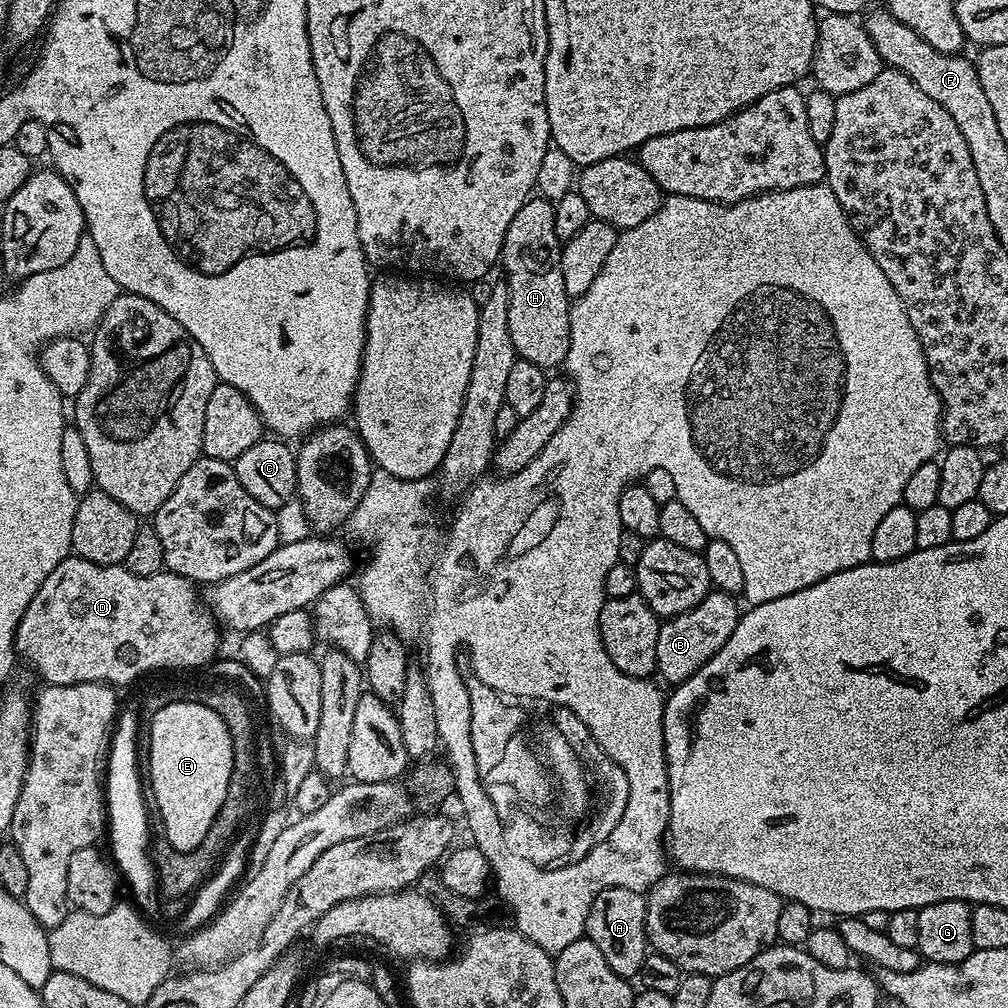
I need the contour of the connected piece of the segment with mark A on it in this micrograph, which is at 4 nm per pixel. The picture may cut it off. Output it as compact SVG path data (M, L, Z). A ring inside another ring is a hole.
M624 888L605 890L590 906L584 927L587 939L592 940L598 950L602 950L606 962L610 962L610 970L622 977L635 977L650 951L646 930L647 909L648 901L641 893Z

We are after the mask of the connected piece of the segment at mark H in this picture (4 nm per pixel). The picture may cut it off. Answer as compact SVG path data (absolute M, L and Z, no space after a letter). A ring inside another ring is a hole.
M530 198L514 214L510 226L506 230L504 245L500 251L499 263L504 264L504 274L510 298L510 339L514 342L517 357L526 362L534 362L534 366L551 370L565 363L570 350L570 297L566 290L566 282L562 282L560 269L560 253L562 241L554 230L554 204L550 199L536 200ZM532 252L545 252L548 257L539 260Z

